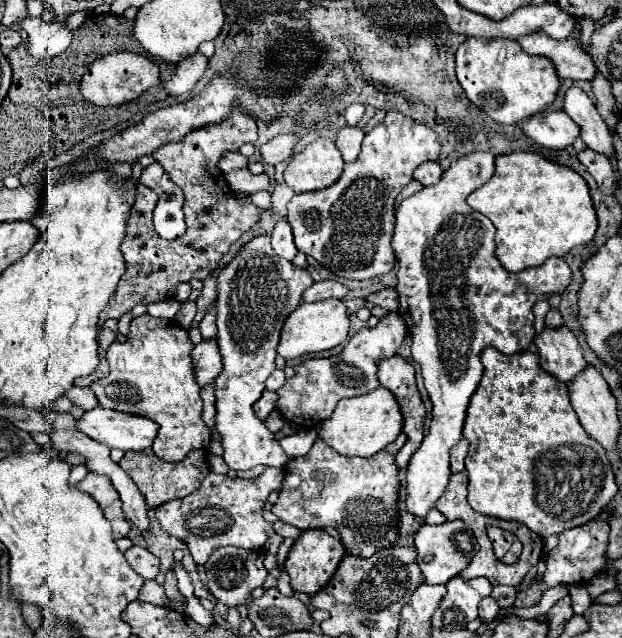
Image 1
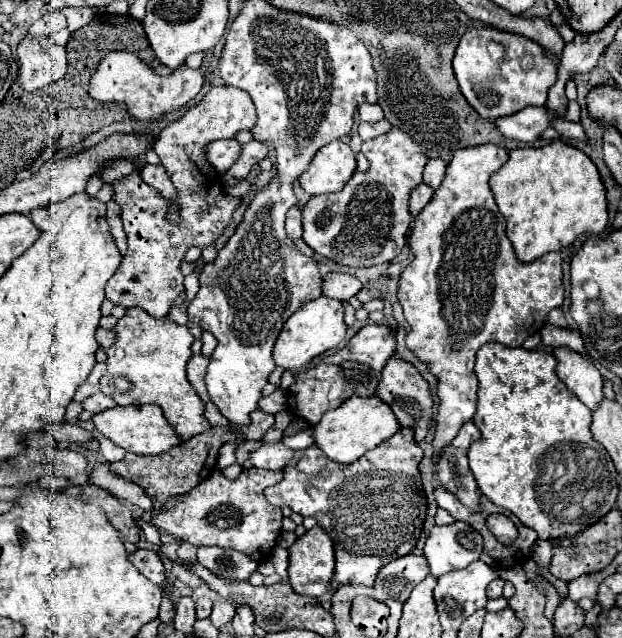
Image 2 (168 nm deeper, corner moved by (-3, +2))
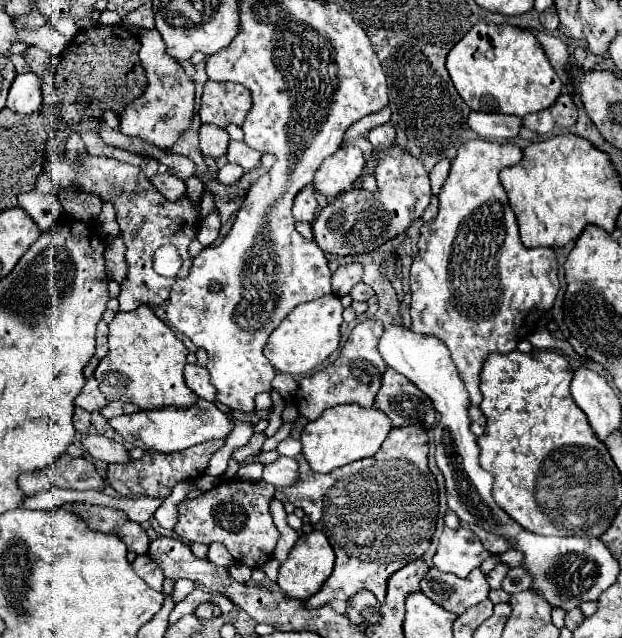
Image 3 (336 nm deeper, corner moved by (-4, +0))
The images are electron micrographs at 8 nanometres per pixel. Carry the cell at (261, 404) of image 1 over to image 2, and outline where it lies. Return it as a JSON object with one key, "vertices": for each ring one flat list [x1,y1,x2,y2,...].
{"vertices":[[254,410,250,414,250,426,242,428,242,436,246,440,262,440,262,436,266,434,266,430,274,424,274,416,272,414,264,414,260,410]]}

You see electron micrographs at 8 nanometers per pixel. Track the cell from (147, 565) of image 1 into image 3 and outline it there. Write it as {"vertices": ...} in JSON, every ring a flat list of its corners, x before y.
{"vertices":[[141,554,133,560,133,570,147,582,147,586,151,586,153,590,161,592,165,574,159,570,159,566,155,566,155,562,151,562,151,558,147,558,147,554]]}

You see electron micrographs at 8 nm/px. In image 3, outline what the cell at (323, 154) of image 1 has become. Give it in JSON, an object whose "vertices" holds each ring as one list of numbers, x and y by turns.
{"vertices":[[343,144,319,170,315,172,313,186,317,192,327,196,329,200,353,188,355,180,361,176,365,166,365,158,357,146]]}

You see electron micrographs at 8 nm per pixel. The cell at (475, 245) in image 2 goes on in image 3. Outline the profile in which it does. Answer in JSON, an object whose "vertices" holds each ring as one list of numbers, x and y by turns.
{"vertices":[[475,138,471,142,465,142,463,146,459,146,457,150,457,158,451,162,451,170,449,170,449,178,443,184,441,192,439,192,439,212,437,216,421,226,421,236,419,236,419,254,411,264,411,278,409,278,409,288,411,288,411,330,417,334,431,334,435,338,439,338,451,352,451,358,459,370,459,376,463,378,465,390,469,392,469,404,471,406,479,406,481,404,481,392,479,392,479,374,483,368,483,360,487,354,491,352,513,352,517,348,517,342,521,340,521,336,527,332,537,330,539,320,545,312,549,312,555,304,557,292,559,292,559,280,557,280,557,258,555,252,551,248,525,248,519,240,519,230,517,230,517,222,515,222,515,214,509,208,507,202,507,194,499,182,499,170,513,166,521,160,521,148,515,144,503,144,503,142,491,142,491,140,483,140,483,138]]}

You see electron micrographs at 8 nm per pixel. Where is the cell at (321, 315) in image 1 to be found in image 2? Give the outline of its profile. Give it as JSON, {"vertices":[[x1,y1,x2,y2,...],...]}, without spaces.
{"vertices":[[320,296,318,300,306,302,298,312,294,312,282,326,280,336,274,344,272,358,276,366,290,370,290,372,300,372,304,366,308,366,316,356,324,354,330,348,336,348,346,336,346,324,344,324,344,308,340,300,332,300,326,296]]}

